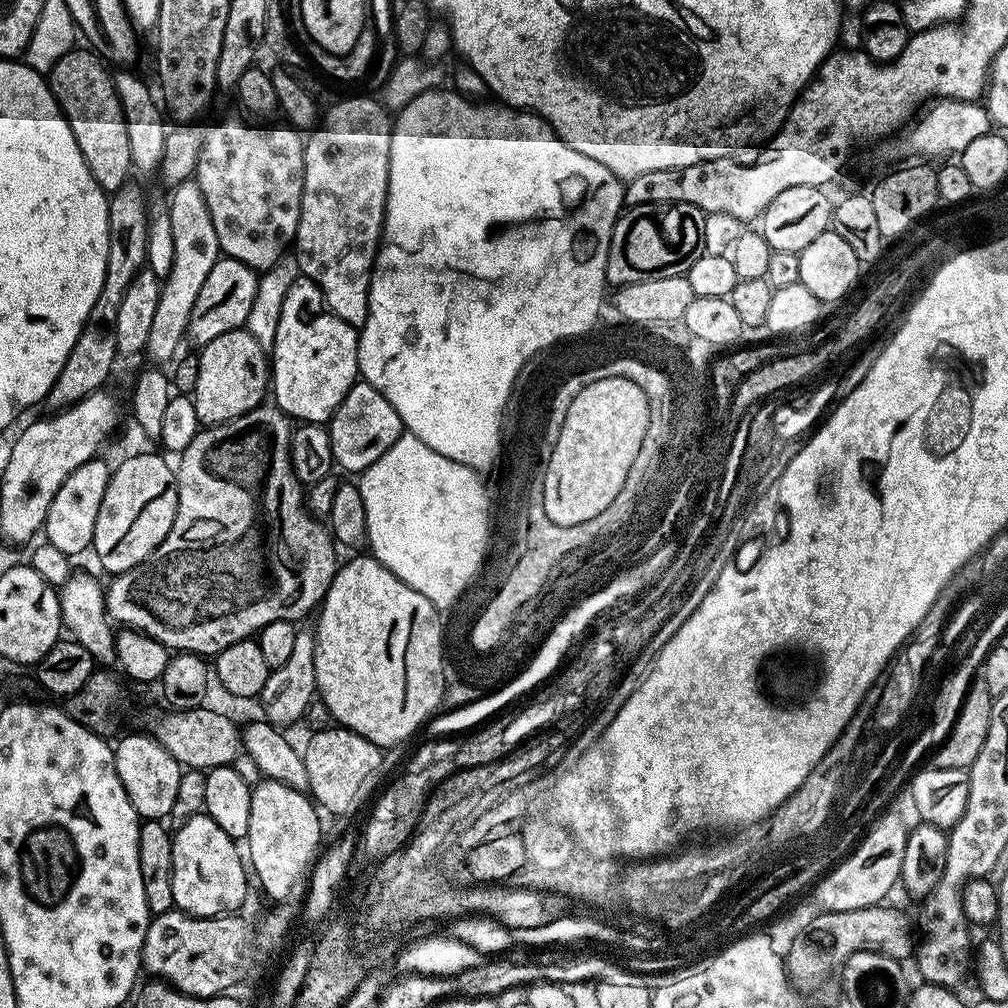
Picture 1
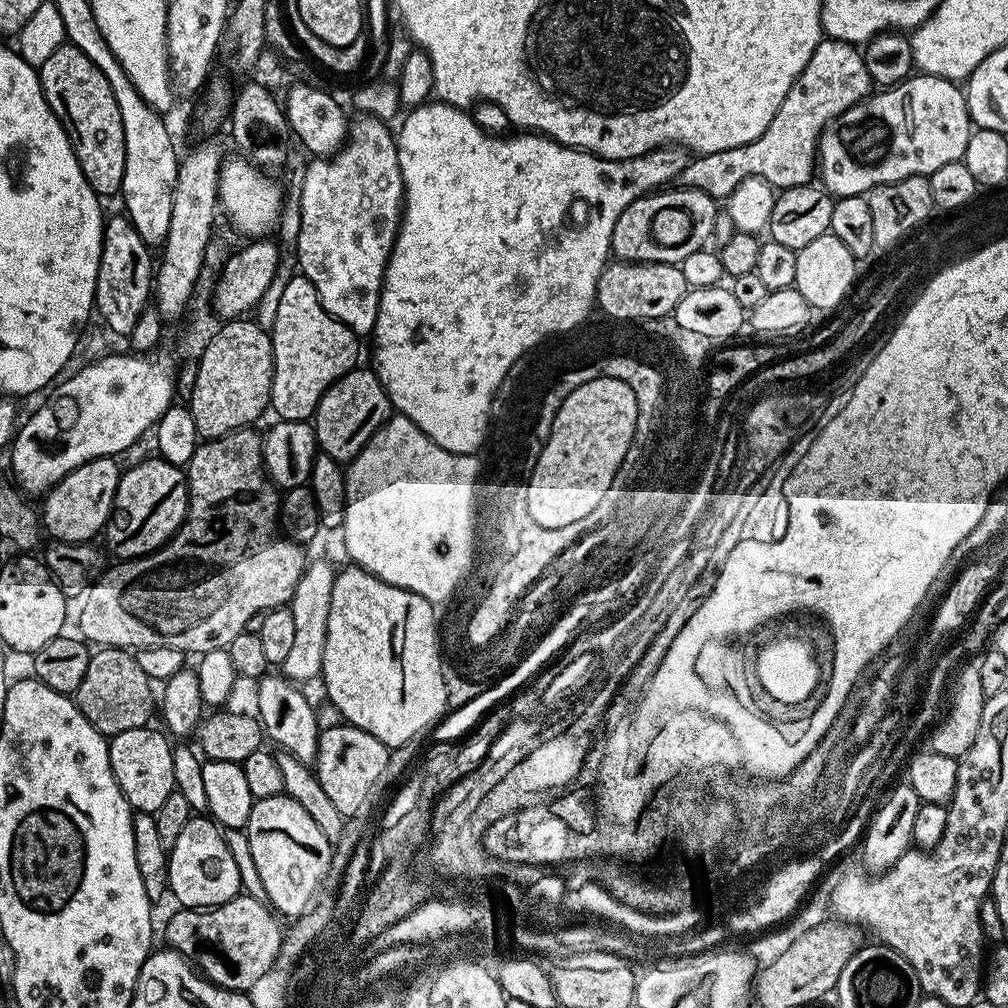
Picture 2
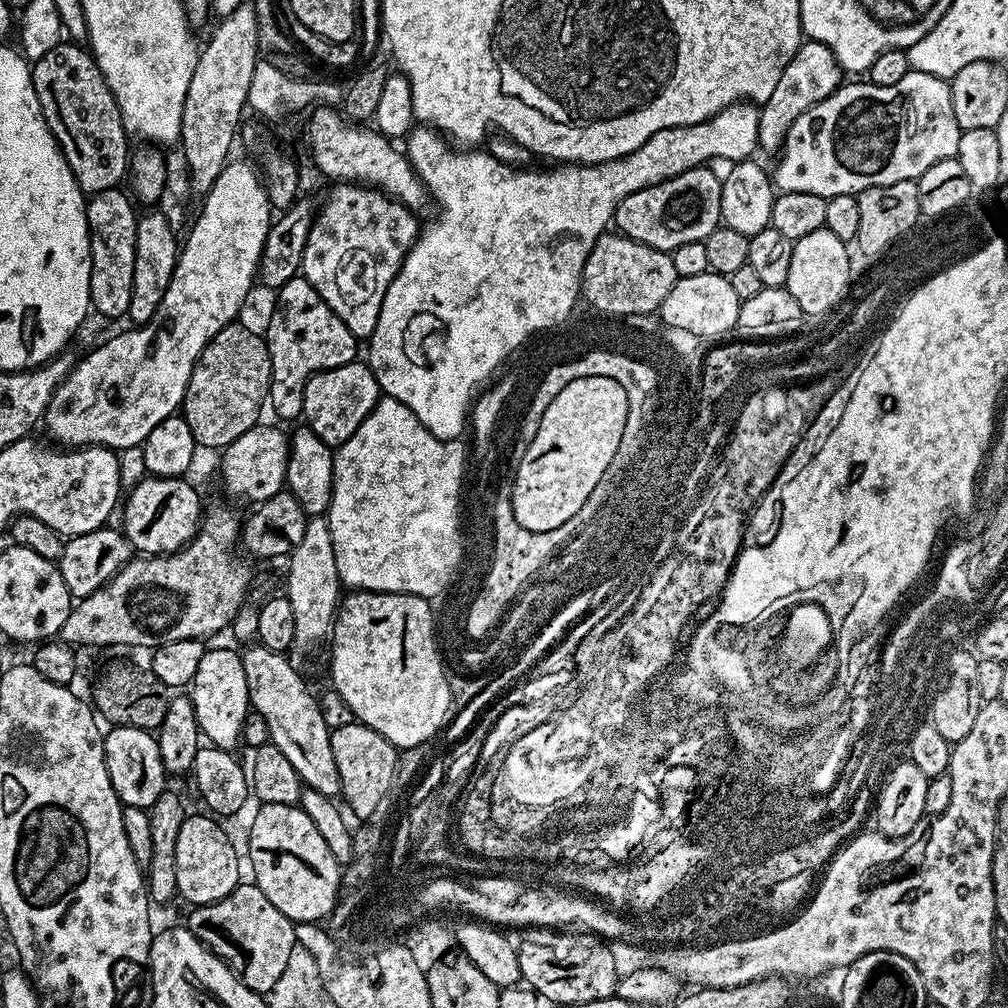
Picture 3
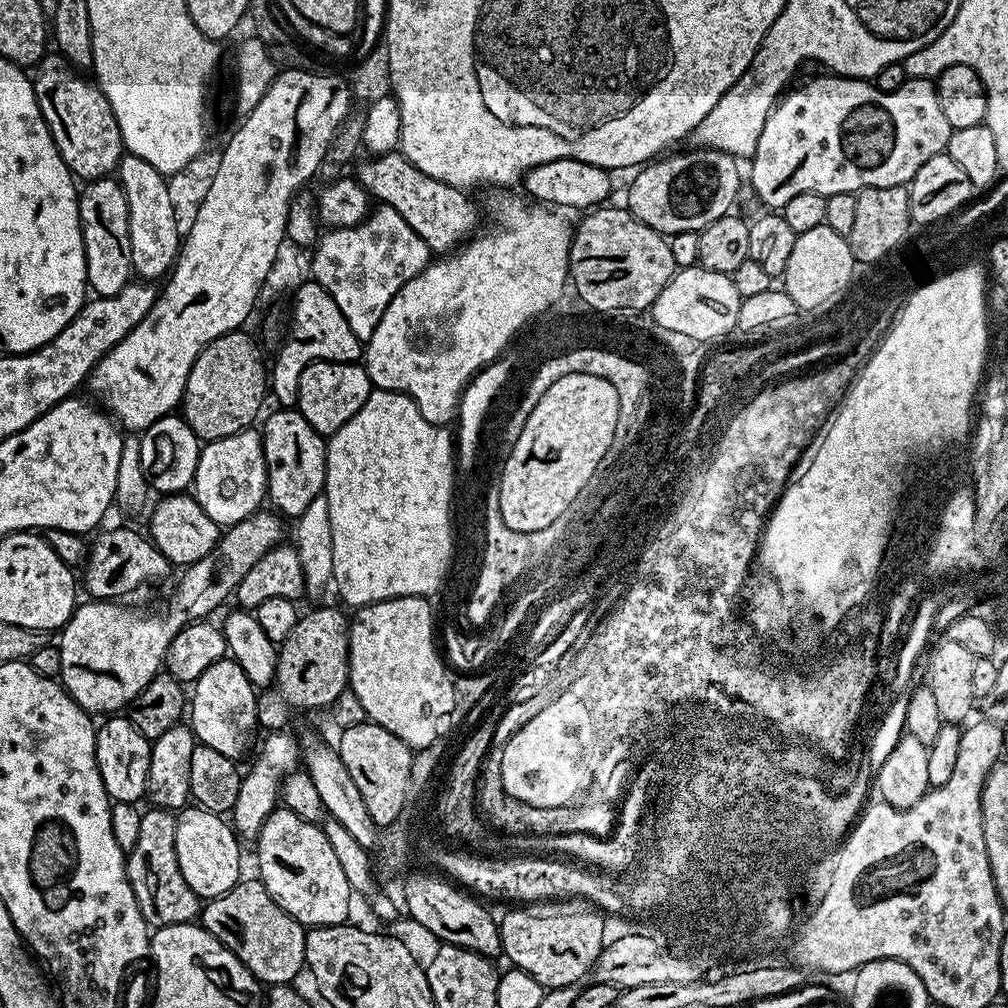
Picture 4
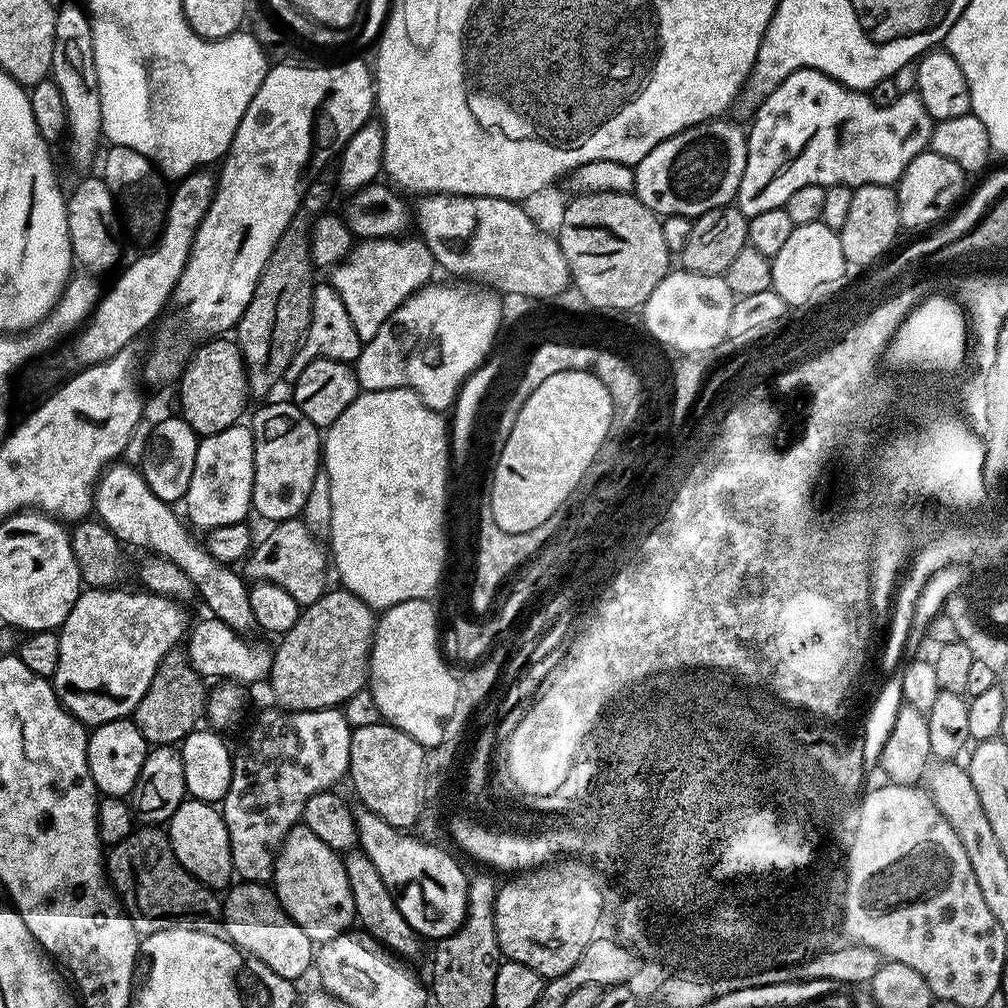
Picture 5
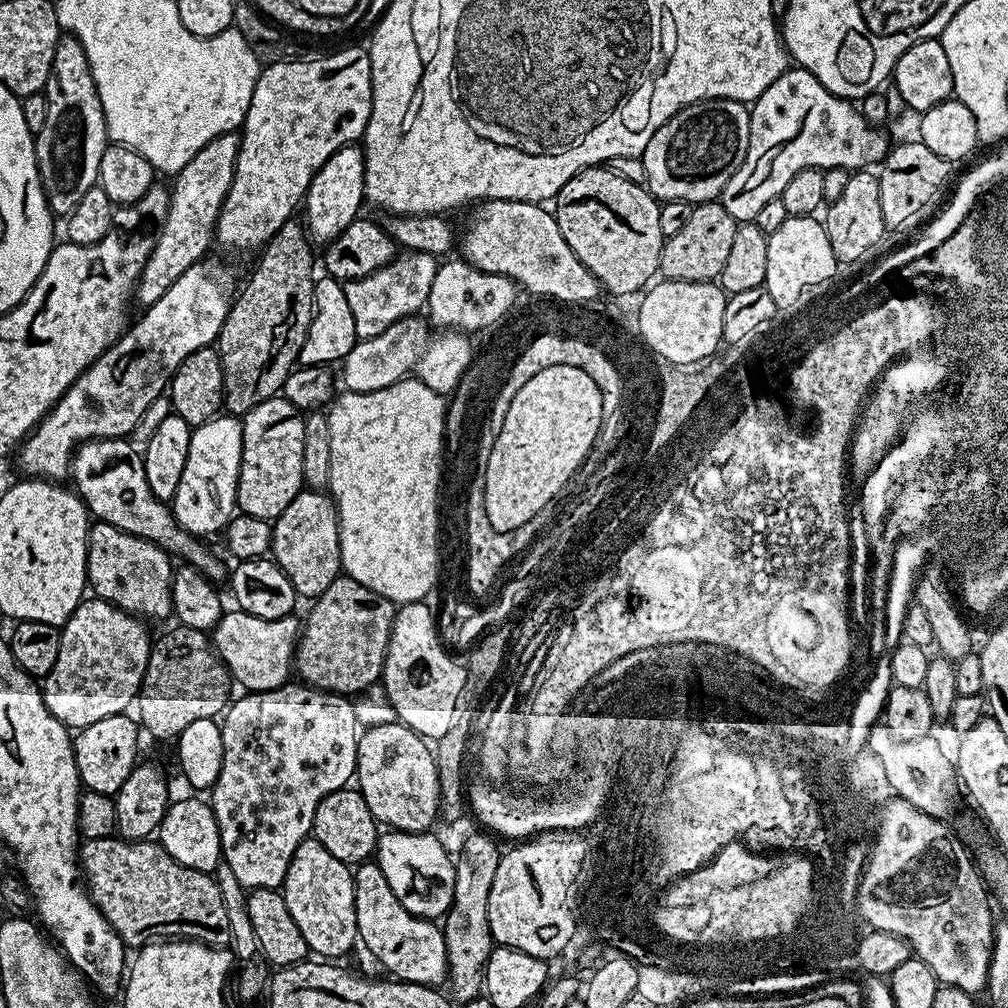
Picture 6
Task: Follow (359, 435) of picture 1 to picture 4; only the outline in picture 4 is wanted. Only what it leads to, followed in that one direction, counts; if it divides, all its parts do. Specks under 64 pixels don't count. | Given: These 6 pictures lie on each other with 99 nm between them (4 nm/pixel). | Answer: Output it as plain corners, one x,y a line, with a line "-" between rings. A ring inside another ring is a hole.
316,360
306,370
302,370
302,378
296,395
296,408
314,426
314,430
327,438
333,436
339,428
346,426
358,410
362,410
362,402
374,391
372,379
363,363
343,364
337,360

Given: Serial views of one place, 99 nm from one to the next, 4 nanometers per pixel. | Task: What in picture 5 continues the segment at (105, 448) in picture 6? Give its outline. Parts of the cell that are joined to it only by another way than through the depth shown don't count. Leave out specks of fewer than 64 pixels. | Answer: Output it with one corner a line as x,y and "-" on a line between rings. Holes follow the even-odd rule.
127,462
109,464
96,481
92,502
100,523
115,534
121,545
129,549
145,548
145,553
163,556
165,560
177,564
191,578
195,591
204,599
205,606
212,611
209,613
215,619
226,622
226,626
241,634
248,634
248,631
256,628
254,610
250,610
249,585
245,577
235,567
219,564
203,543
191,536
193,533
189,525
176,517
176,512
172,509
175,507
169,501
154,494
139,467

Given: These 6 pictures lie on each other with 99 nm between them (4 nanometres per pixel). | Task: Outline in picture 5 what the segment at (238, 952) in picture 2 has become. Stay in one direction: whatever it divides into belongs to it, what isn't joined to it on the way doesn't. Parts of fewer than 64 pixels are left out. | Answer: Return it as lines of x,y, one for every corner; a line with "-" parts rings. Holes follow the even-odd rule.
236,882
227,889
222,900
223,935
231,940
245,957
260,960
274,973
299,981
313,967
314,942
288,917
275,891
264,884

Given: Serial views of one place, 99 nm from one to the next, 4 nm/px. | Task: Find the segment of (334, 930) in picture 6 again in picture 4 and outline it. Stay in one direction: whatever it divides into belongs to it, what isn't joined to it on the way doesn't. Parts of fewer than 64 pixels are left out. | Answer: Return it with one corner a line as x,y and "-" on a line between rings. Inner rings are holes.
277,806
260,827
260,833
254,837
254,844
256,864
260,867
258,879
266,886
274,902
278,902
282,910
286,910
286,914
305,926
345,923
352,887
350,882
346,882
346,874
319,823
298,818
298,814
290,809

